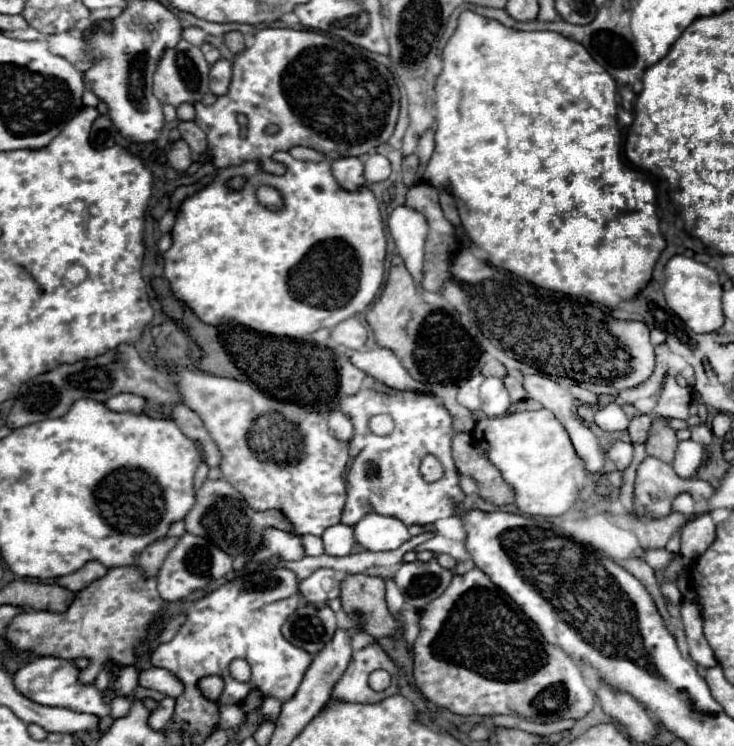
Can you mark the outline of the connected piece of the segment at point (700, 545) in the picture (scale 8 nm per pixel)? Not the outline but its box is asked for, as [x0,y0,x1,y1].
[682,514,716,566]

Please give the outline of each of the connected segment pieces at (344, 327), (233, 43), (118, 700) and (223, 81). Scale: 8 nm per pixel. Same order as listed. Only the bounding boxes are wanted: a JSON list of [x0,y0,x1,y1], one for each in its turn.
[[330,318,368,350],[224,32,244,54],[112,696,134,718],[210,58,232,96]]

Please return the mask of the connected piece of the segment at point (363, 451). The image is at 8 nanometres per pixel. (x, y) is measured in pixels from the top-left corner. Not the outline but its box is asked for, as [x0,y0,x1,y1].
[340,378,464,526]

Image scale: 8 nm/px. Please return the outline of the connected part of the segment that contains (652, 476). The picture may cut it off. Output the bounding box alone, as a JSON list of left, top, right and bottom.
[634,456,714,518]

